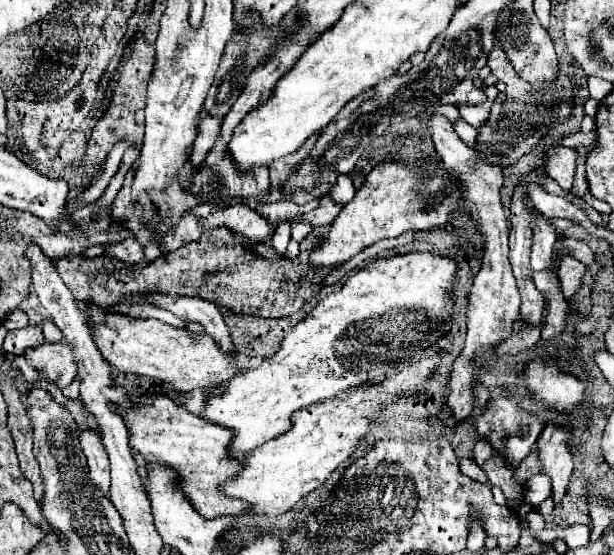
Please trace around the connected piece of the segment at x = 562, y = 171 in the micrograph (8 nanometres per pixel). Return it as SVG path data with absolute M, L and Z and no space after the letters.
M556 146L556 148L550 148L546 162L542 164L548 170L548 176L552 176L564 190L570 190L574 184L576 160L578 160L578 152L574 148Z

